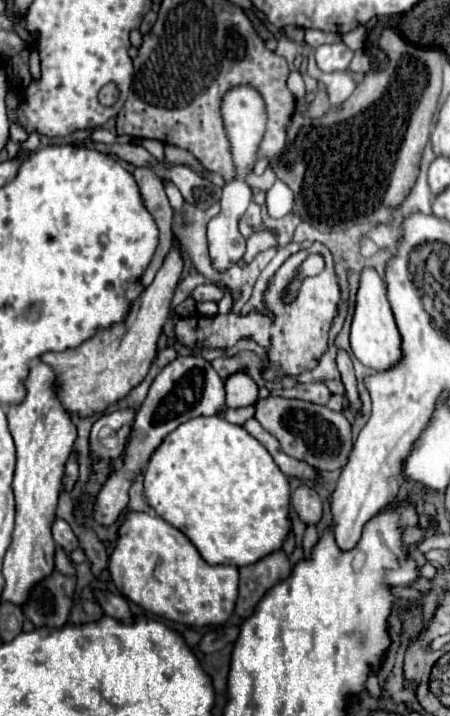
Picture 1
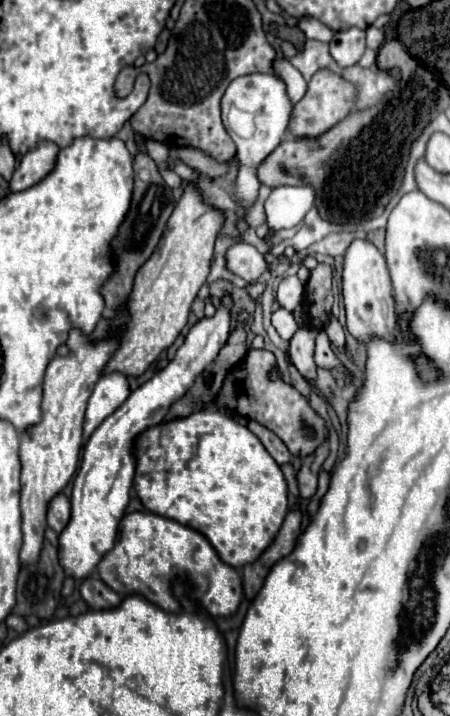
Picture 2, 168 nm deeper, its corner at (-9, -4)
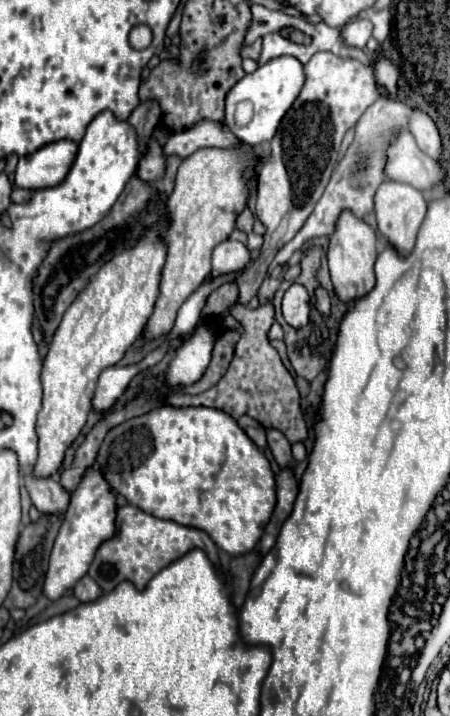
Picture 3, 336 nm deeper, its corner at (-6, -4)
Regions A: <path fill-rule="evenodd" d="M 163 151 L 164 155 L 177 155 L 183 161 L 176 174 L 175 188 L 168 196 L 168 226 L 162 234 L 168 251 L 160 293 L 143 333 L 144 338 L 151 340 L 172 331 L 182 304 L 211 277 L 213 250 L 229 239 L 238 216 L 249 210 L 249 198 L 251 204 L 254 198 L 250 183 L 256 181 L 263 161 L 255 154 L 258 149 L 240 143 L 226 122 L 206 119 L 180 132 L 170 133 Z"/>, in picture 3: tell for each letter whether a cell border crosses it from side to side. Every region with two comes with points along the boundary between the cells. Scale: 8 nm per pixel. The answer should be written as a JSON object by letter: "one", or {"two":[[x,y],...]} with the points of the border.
{"A":{"two":[[240,143],[228,147],[201,147],[183,159]]}}

